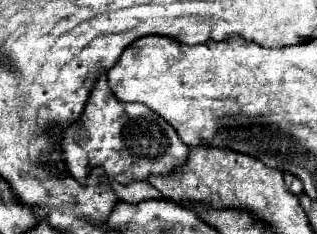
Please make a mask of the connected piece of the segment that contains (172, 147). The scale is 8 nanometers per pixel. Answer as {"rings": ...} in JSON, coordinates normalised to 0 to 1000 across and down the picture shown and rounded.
{"rings":[[[319,308],[306,333],[256,504],[218,538],[199,598],[205,701],[243,778],[262,778],[293,709],[319,709],[344,769],[369,769],[382,786],[464,769],[476,744],[539,735],[558,701],[577,701],[590,667],[590,624],[527,513],[451,444],[401,444],[356,410],[338,308]]]}

